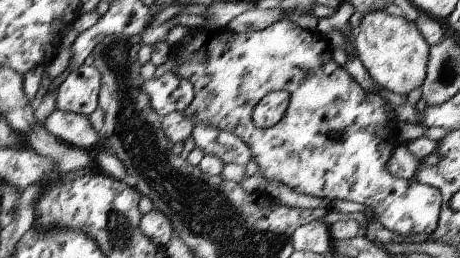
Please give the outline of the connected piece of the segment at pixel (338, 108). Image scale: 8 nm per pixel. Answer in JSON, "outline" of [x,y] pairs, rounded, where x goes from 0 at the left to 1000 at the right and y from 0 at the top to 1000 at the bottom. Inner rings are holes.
{"outline":[[[630,74],[602,81],[570,120],[541,128],[504,124],[500,136],[491,136],[491,128],[483,128],[485,116],[489,112],[459,109],[446,124],[441,112],[430,120],[430,105],[422,105],[422,112],[413,109],[409,136],[400,143],[400,159],[372,182],[370,225],[387,240],[387,252],[374,264],[372,275],[378,275],[387,298],[409,306],[409,314],[422,329],[424,376],[417,399],[409,407],[409,419],[400,426],[400,446],[422,477],[422,488],[430,477],[452,477],[457,492],[465,488],[483,508],[500,508],[500,516],[509,516],[513,531],[526,539],[526,547],[543,570],[548,612],[561,632],[561,647],[565,647],[561,667],[563,678],[583,694],[602,694],[609,713],[622,717],[628,736],[643,740],[643,748],[657,748],[657,756],[717,771],[720,779],[735,771],[796,795],[796,806],[804,802],[813,826],[815,849],[839,891],[852,895],[870,915],[913,911],[915,903],[922,903],[922,911],[937,911],[948,895],[959,826],[957,740],[948,733],[948,725],[937,725],[935,717],[924,717],[902,698],[883,702],[878,694],[865,694],[843,663],[839,632],[843,632],[843,616],[852,609],[857,581],[861,581],[865,562],[874,554],[861,519],[861,469],[848,461],[850,411],[846,391],[835,372],[826,372],[824,360],[804,360],[804,353],[789,345],[774,306],[759,295],[757,275],[750,275],[746,260],[739,260],[739,252],[733,252],[724,236],[722,186],[707,136],[700,136],[687,116],[670,120],[657,112],[652,97],[646,97],[639,81],[630,81]],[[591,353],[626,353],[626,364],[630,368],[626,419],[617,446],[613,446],[613,461],[609,461],[600,484],[591,484],[591,492],[583,492],[580,500],[557,492],[557,477],[548,469],[546,442],[557,419],[557,407],[561,407],[561,391]]]}

